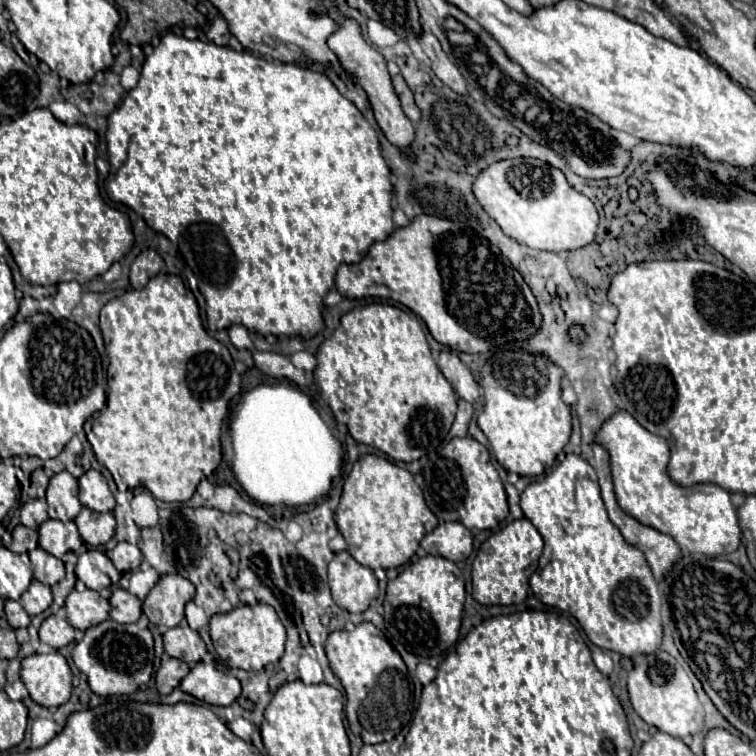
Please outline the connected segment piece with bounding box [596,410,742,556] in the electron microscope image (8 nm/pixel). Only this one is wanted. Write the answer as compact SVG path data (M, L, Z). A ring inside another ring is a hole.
M622 410L602 424L602 430L596 434L596 442L604 444L610 452L616 500L626 514L672 536L682 552L726 556L740 546L742 532L730 494L716 484L694 484L686 488L676 484L666 470L670 448L662 436L648 432Z

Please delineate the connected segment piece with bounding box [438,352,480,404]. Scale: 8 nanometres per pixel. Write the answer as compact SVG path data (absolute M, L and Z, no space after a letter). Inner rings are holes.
M442 352L440 358L438 358L438 368L442 370L442 374L446 376L446 380L452 384L454 392L474 404L480 400L480 388L478 384L474 382L470 370L466 368L466 364L460 362L460 358L454 354L454 352Z

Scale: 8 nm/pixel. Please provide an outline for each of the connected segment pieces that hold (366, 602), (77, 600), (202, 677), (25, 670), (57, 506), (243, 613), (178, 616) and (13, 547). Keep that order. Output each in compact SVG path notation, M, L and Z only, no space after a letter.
M348 552L334 554L328 564L328 576L334 602L352 614L364 612L378 596L378 580L374 572L358 564Z
M88 588L82 592L72 590L66 598L64 610L66 610L66 618L70 626L84 632L108 618L110 602L104 600L98 592L88 590Z
M216 662L194 664L180 688L202 702L216 706L230 706L240 696L238 678L226 674Z
M60 652L32 654L22 660L22 682L34 702L44 708L62 706L72 692L72 672Z
M70 472L54 474L50 480L48 492L52 494L48 494L48 516L62 522L74 520L82 510L78 500L78 480Z
M256 604L256 606L238 606L228 614L216 614L210 620L210 636L214 642L216 652L220 658L232 666L242 670L262 670L270 662L278 662L284 654L284 642L286 642L286 628L276 616L274 608L268 604Z
M162 576L142 604L142 612L156 626L174 628L184 622L184 606L194 598L194 584L182 576Z
M23 525L12 531L12 542L9 549L15 553L28 553L38 547L38 532Z

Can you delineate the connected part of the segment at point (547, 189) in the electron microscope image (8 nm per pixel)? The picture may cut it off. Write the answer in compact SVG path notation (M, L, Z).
M534 158L502 160L488 166L474 182L474 196L500 224L504 234L534 250L578 250L594 240L600 220L594 202L576 192L562 170Z

